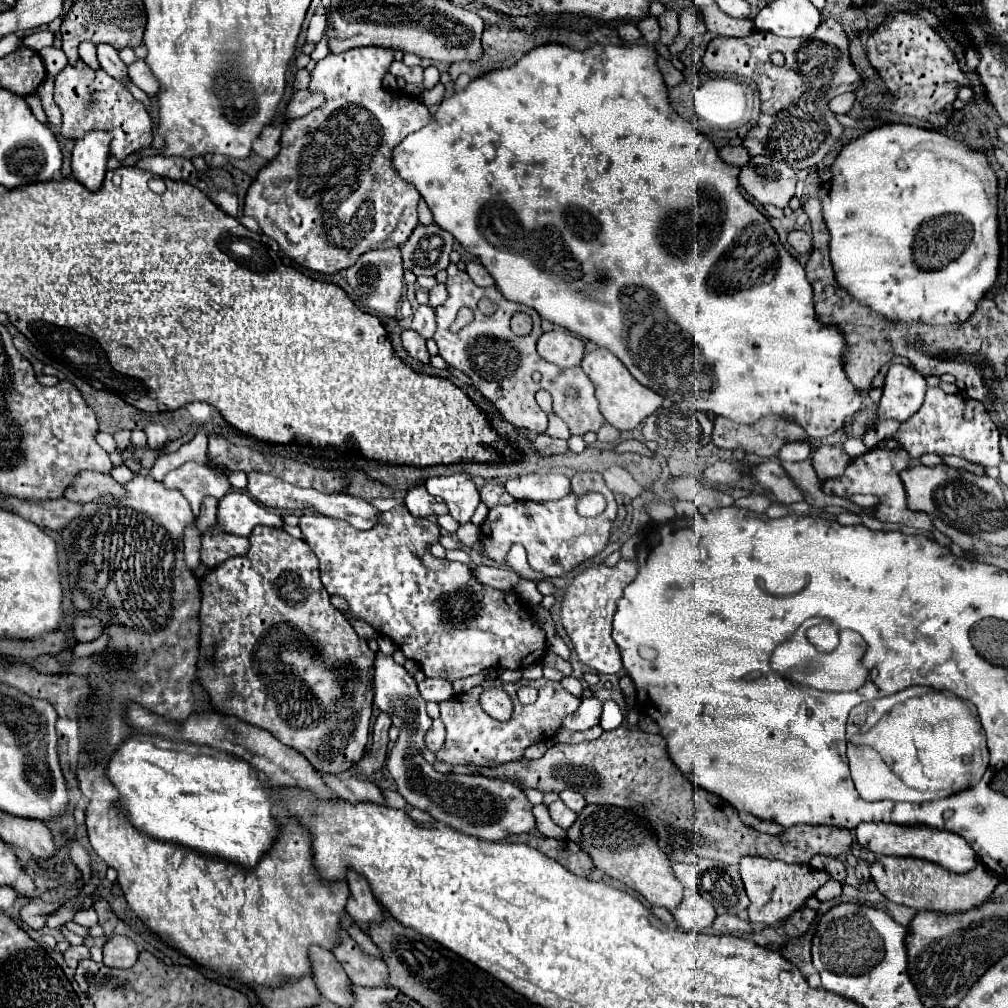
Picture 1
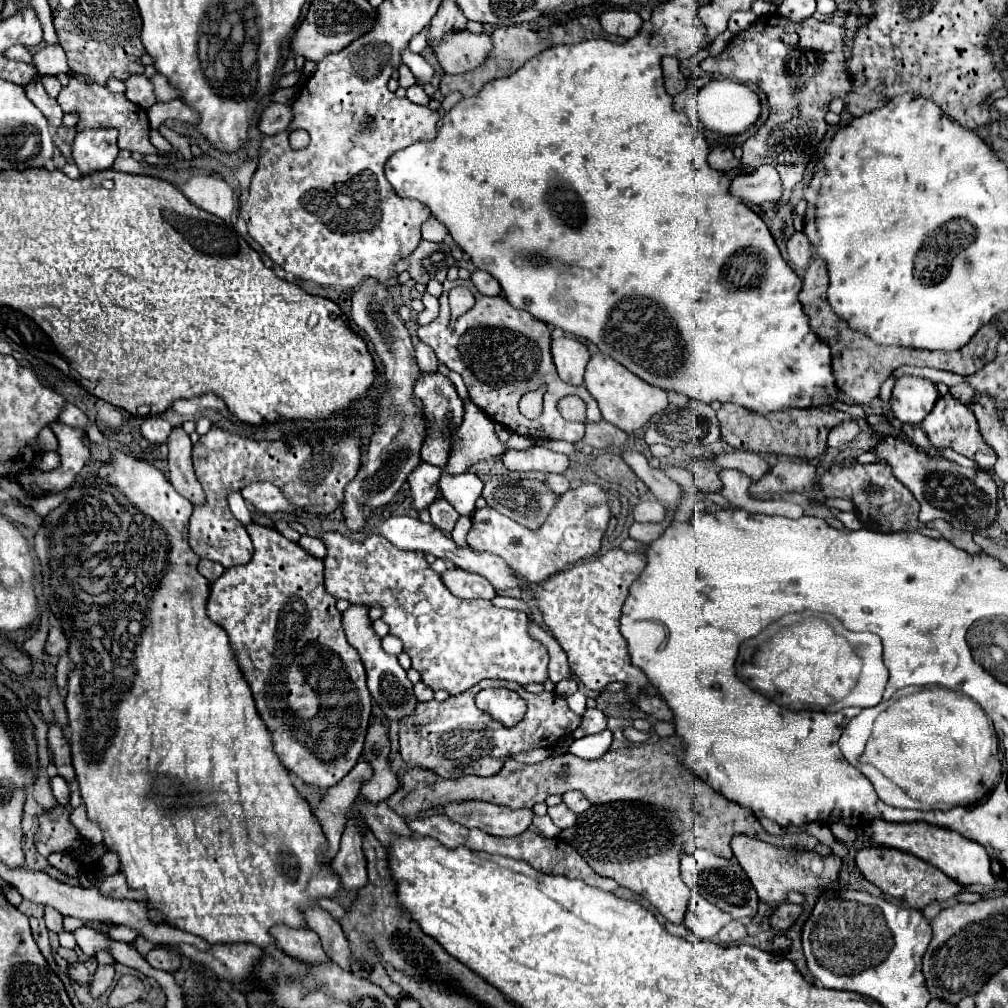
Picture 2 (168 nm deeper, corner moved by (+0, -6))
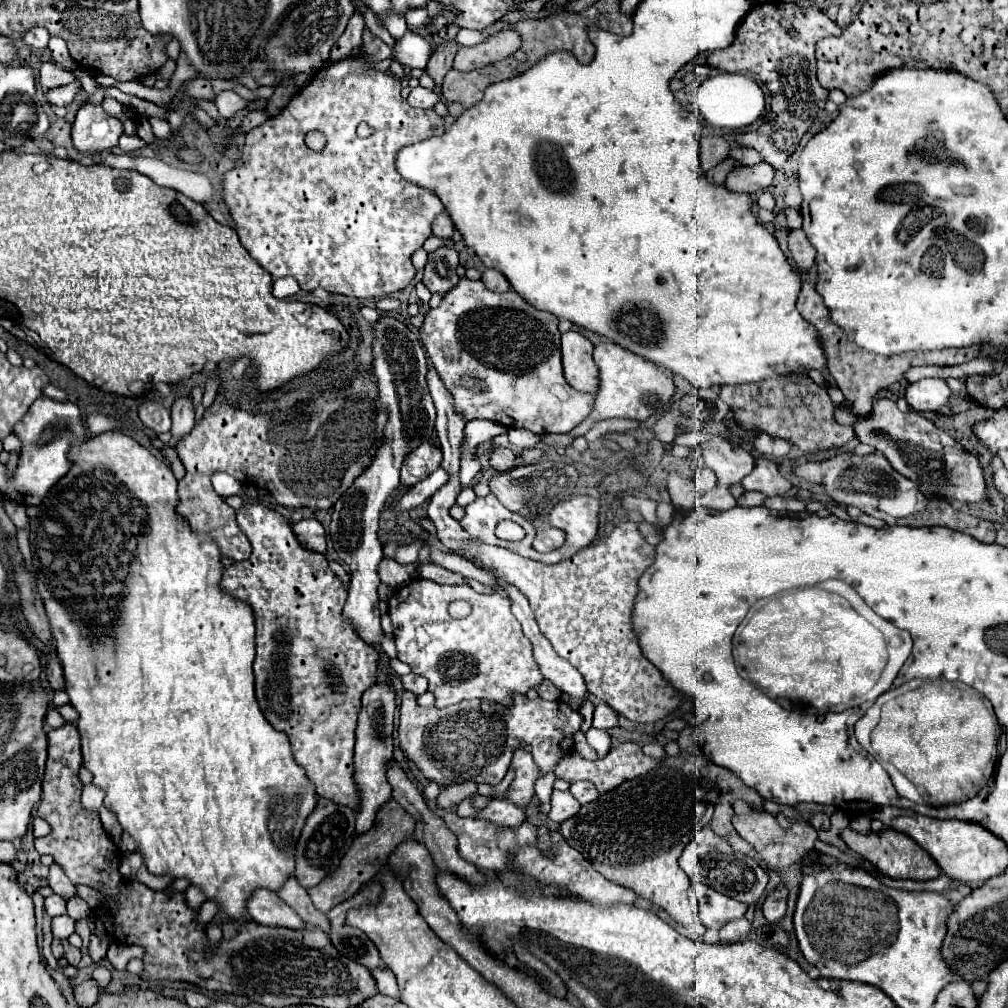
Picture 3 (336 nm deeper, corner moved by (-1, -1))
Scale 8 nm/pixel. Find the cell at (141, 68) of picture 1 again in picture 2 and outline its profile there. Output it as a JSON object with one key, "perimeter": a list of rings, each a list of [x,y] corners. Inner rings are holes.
{"perimeter":[[[156,73],[154,77],[150,77],[150,83],[154,87],[154,95],[156,95],[158,101],[172,101],[172,99],[178,97],[176,89],[168,83],[168,79],[164,79],[164,75]]]}

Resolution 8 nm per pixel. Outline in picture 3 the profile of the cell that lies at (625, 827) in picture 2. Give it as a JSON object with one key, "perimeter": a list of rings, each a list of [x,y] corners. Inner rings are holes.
{"perimeter":[[[657,742],[645,744],[643,752],[657,762],[657,768],[643,774],[641,778],[635,778],[631,782],[617,786],[611,792],[599,794],[597,800],[585,804],[573,818],[565,820],[559,826],[559,830],[565,838],[565,842],[569,842],[575,850],[579,850],[599,874],[603,874],[611,882],[617,882],[619,886],[631,888],[637,896],[649,900],[651,904],[661,906],[675,922],[689,926],[691,922],[697,920],[697,908],[693,906],[693,902],[687,896],[689,876],[679,868],[677,860],[681,856],[681,850],[691,842],[693,834],[701,826],[707,826],[711,822],[713,810],[715,810],[715,800],[721,796],[721,792],[709,780],[699,782],[699,780],[683,776],[675,768],[663,766],[663,760],[667,758],[667,754],[661,744],[657,744]]]}

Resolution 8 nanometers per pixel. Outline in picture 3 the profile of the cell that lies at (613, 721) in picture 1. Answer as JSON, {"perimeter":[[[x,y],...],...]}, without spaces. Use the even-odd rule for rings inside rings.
{"perimeter":[[[591,728],[585,736],[587,736],[587,742],[597,750],[599,756],[605,756],[611,750],[611,738],[609,738],[609,734],[605,730]]]}

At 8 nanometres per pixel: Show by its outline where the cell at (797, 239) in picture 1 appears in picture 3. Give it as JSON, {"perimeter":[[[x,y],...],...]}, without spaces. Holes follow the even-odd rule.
{"perimeter":[[[795,230],[793,234],[789,234],[789,250],[791,250],[791,256],[793,256],[795,264],[801,270],[807,270],[815,264],[815,250],[809,244],[809,240],[805,238],[803,230]]]}

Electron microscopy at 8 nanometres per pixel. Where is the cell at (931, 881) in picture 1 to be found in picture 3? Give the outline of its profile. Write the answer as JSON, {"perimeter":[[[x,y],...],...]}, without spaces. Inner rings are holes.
{"perimeter":[[[845,828],[841,832],[841,838],[845,840],[845,844],[861,854],[863,858],[867,858],[869,862],[873,862],[885,876],[891,876],[891,878],[899,878],[899,880],[933,880],[939,876],[939,866],[935,864],[935,860],[913,840],[909,838],[907,834],[903,832],[897,832],[897,830],[891,830],[891,828],[885,828],[883,832],[869,832],[869,834],[861,834],[857,830],[851,830],[851,828]]]}

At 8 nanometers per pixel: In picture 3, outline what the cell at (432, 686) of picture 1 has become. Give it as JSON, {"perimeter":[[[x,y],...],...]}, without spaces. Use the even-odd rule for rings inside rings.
{"perimeter":[[[417,674],[401,676],[401,682],[403,682],[403,688],[405,688],[407,692],[413,692],[415,696],[427,692],[427,682],[425,682],[425,678],[421,678],[421,676],[417,676]]]}

